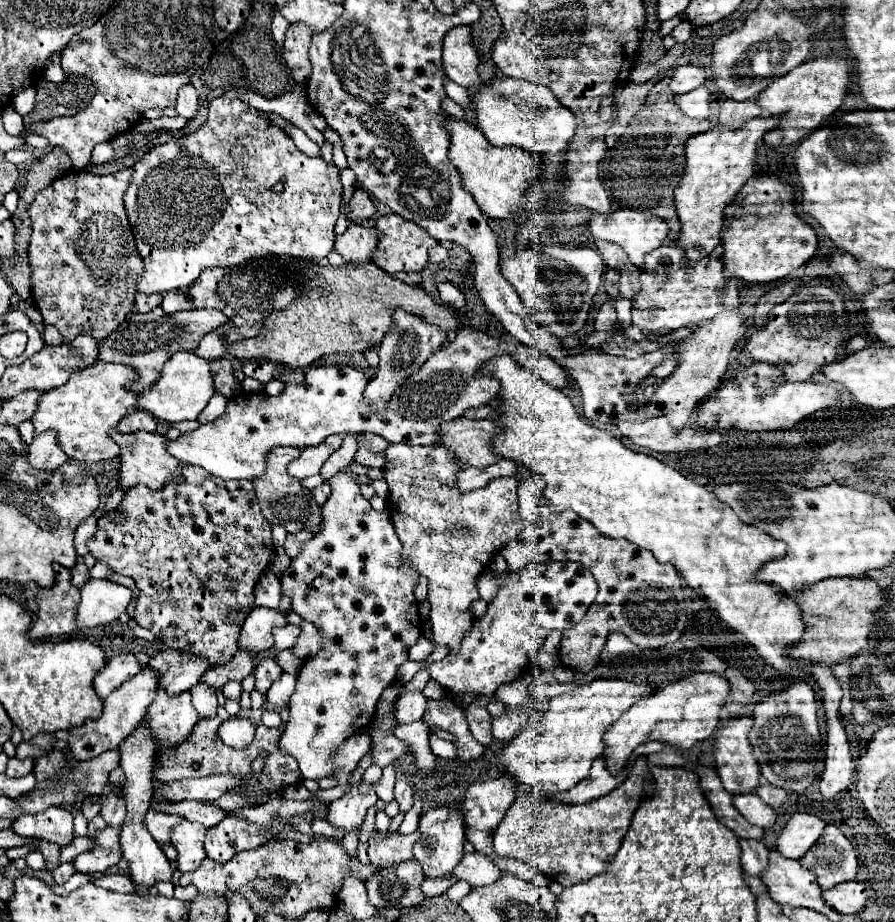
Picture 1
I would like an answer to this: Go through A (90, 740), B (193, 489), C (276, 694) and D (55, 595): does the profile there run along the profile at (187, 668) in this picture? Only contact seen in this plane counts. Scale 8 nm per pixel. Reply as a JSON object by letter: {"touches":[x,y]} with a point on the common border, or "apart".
{"A":{"touches":[158,674]},"B":{"touches":[189,653]},"C":"apart","D":"apart"}

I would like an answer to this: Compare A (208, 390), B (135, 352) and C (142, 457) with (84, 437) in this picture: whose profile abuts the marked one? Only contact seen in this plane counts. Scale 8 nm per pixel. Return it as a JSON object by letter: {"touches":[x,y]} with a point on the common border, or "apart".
{"A":{"touches":[138,400]},"B":{"touches":[130,368]},"C":{"touches":[115,441]}}

